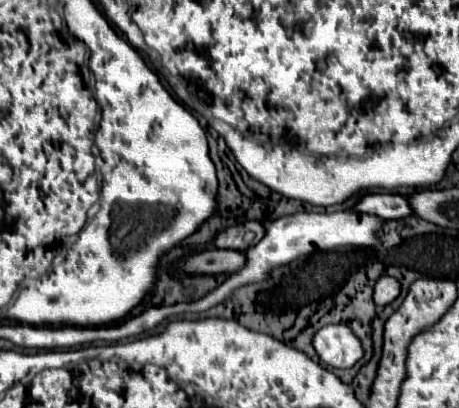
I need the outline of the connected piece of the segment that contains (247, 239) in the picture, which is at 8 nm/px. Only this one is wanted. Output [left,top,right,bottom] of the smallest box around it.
[213,220,265,250]

